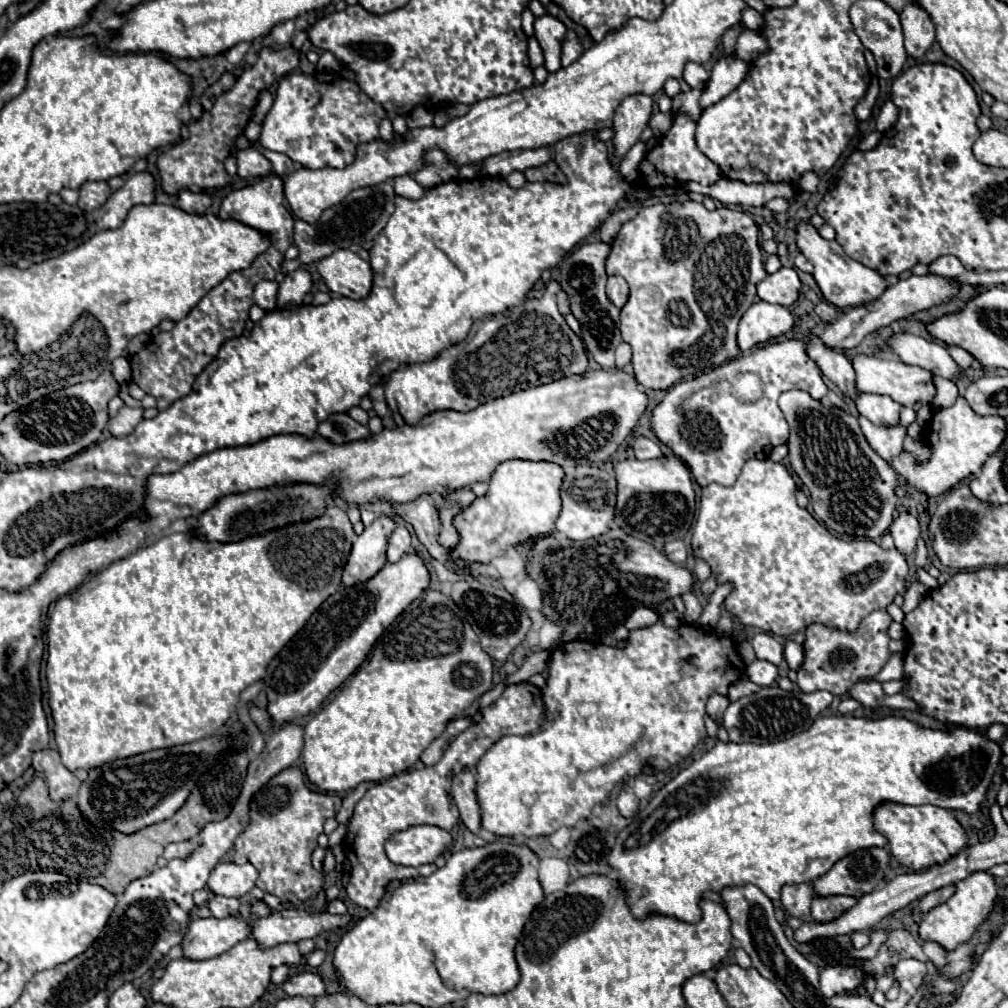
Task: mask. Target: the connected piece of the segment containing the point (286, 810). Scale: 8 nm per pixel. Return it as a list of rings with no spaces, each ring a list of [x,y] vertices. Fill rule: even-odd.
[[[289,767],[253,795],[249,825],[235,839],[233,861],[237,865],[251,863],[259,871],[259,889],[297,905],[323,889],[323,873],[313,869],[311,853],[317,847],[319,833],[323,833],[325,819],[335,817],[339,809],[339,795],[311,791],[305,785],[303,773],[297,767]]]

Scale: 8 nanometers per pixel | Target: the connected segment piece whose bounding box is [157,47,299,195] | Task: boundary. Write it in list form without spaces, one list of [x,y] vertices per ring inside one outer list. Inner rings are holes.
[[[265,47],[259,53],[257,63],[243,71],[243,75],[237,79],[233,89],[221,93],[209,111],[203,111],[199,119],[191,119],[191,123],[187,123],[189,139],[183,139],[161,153],[161,157],[157,159],[161,189],[173,195],[181,189],[203,191],[207,187],[225,187],[231,181],[231,177],[227,175],[223,163],[229,157],[235,139],[239,137],[239,133],[243,133],[247,121],[251,119],[253,107],[257,103],[257,95],[261,93],[261,89],[269,89],[283,75],[291,73],[297,65],[299,65],[299,55],[295,47],[287,47],[287,49]]]

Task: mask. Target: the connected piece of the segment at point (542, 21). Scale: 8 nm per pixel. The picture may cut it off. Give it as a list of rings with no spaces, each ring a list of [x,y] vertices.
[[[549,13],[535,19],[535,37],[545,53],[547,71],[557,71],[561,67],[561,43],[565,39],[565,33],[567,27]]]

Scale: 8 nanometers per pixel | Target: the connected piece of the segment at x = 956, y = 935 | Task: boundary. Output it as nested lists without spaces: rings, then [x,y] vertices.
[[[975,871],[969,877],[965,877],[963,881],[957,881],[955,887],[957,887],[957,891],[949,897],[949,901],[931,909],[921,919],[921,925],[919,925],[921,939],[935,941],[941,947],[945,947],[947,951],[953,951],[959,943],[965,943],[967,939],[971,939],[971,935],[977,931],[979,923],[983,923],[983,919],[987,919],[987,915],[991,913],[991,903],[995,901],[995,895],[997,895],[995,879],[987,871]]]

